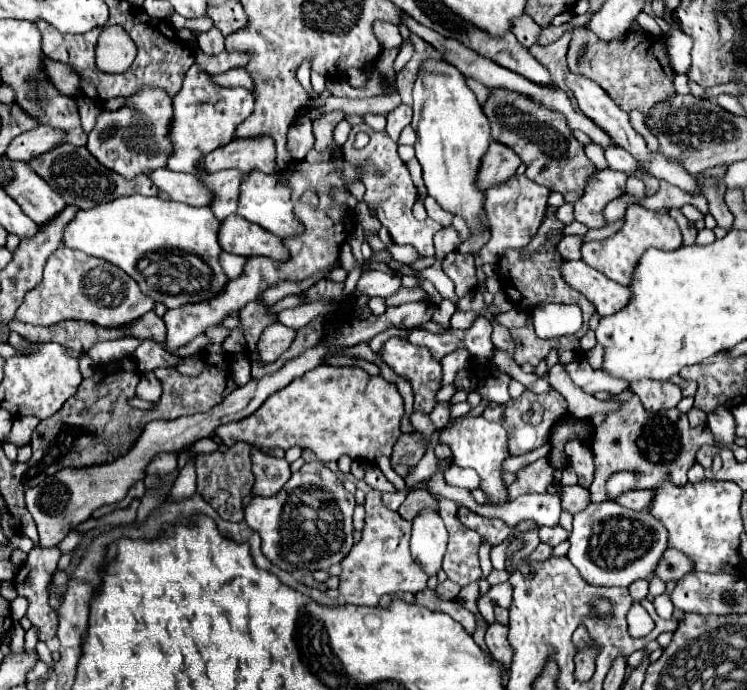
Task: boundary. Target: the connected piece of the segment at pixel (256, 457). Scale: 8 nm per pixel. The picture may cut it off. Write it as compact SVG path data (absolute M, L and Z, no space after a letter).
M251 446L251 464L253 464L253 476L255 476L255 486L253 486L253 496L273 496L277 494L283 484L289 480L289 462L285 458L275 458L265 454L261 448Z

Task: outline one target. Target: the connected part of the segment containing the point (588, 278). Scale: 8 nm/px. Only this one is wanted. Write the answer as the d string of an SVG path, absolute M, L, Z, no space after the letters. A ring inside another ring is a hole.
M561 260L559 270L565 282L577 292L581 292L587 300L591 300L601 316L615 314L619 312L619 308L623 308L623 304L627 304L627 286L621 286L605 274L587 268L587 264L575 260Z

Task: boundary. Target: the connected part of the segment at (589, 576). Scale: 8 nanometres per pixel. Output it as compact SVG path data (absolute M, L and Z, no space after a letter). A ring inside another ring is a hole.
M613 500L591 502L573 516L567 558L579 574L595 586L629 586L639 578L649 578L667 548L667 530L647 512L627 510Z

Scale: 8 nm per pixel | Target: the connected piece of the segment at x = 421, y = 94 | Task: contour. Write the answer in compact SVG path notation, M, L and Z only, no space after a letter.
M423 60L413 84L413 122L417 142L415 156L423 166L423 180L427 194L433 196L439 206L453 216L467 222L473 236L489 230L489 218L485 210L485 194L477 184L481 158L485 156L491 134L489 120L473 90L467 86L467 78L445 60Z

